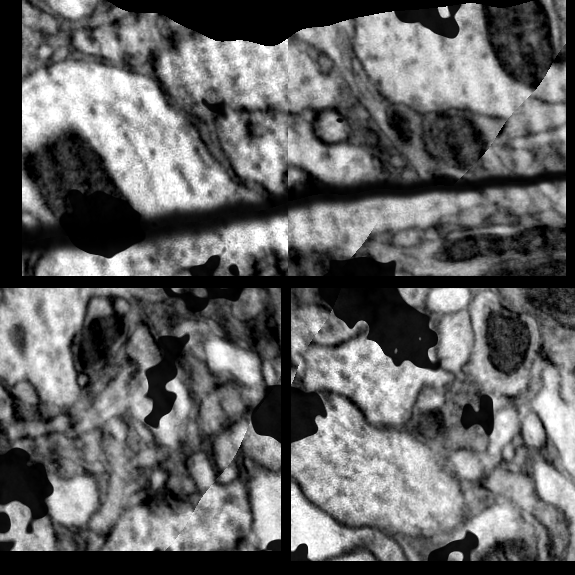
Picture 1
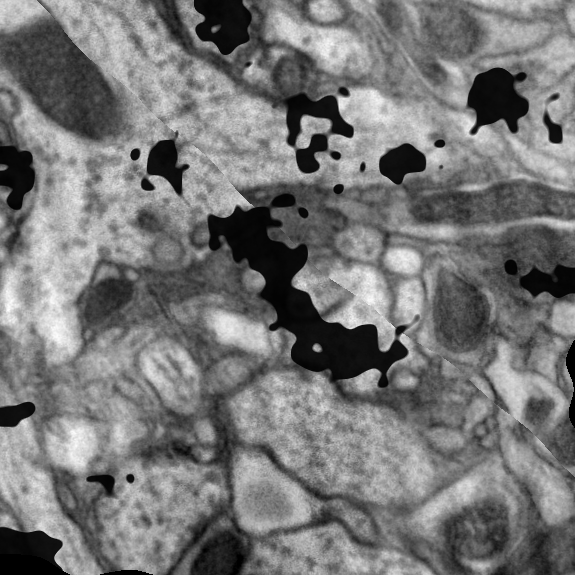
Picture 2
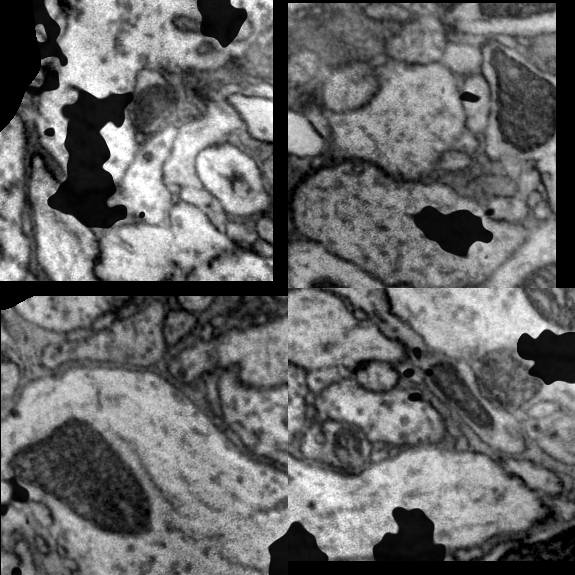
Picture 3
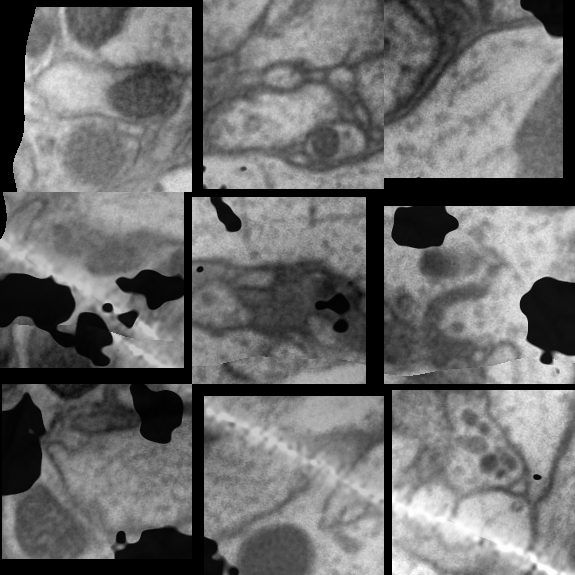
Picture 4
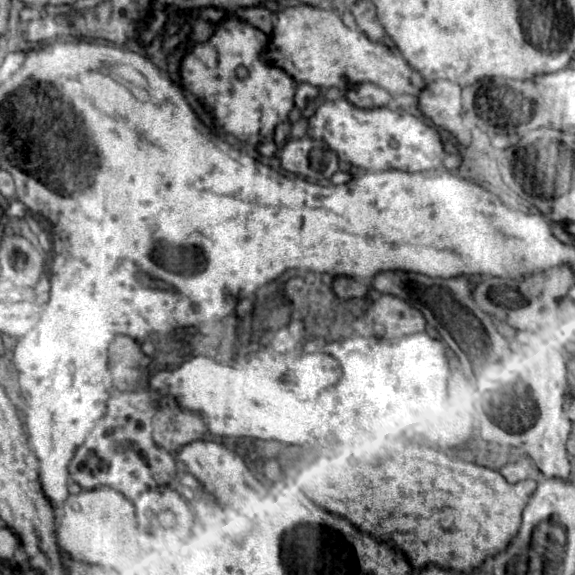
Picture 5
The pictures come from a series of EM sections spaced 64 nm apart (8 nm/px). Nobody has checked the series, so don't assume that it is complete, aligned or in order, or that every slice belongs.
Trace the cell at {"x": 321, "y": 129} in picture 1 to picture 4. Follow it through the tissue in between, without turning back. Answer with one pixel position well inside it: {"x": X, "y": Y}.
{"x": 287, "y": 77}

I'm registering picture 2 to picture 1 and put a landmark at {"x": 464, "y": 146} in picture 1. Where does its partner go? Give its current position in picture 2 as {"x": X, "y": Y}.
{"x": 453, "y": 38}

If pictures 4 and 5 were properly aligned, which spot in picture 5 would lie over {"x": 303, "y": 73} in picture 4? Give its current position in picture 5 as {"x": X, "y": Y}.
{"x": 343, "y": 91}

